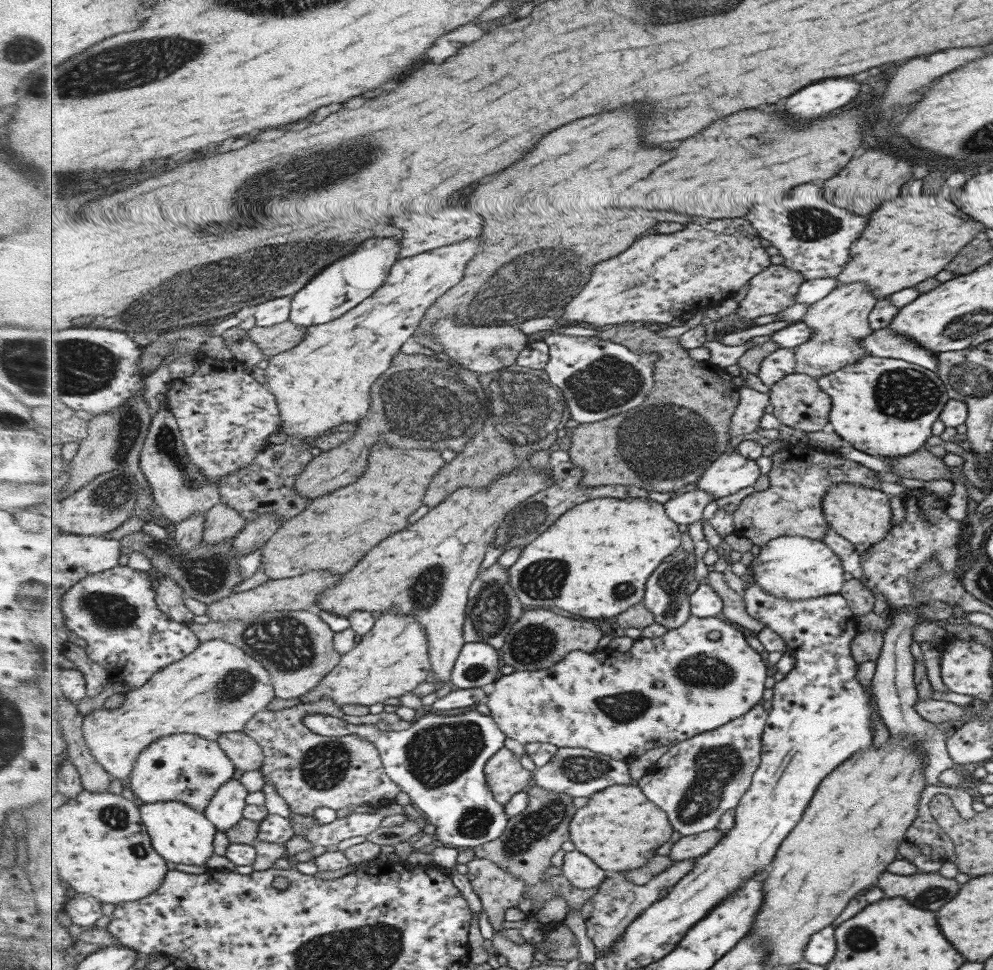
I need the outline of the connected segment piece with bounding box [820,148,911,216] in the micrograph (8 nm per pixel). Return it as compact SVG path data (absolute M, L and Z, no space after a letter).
M873 148L873 150L863 152L863 156L855 158L853 162L849 162L849 166L845 166L845 170L841 170L841 174L820 182L823 196L835 206L852 211L853 214L867 216L877 208L879 202L889 200L899 194L901 184L905 184L911 176L909 168L911 168L909 162L897 160L897 158L891 160L891 154Z

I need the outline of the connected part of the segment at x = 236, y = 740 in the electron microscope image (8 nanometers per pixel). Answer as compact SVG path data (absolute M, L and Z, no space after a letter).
M244 730L240 733L222 734L217 741L239 770L251 772L260 770L264 765L265 755L262 746Z

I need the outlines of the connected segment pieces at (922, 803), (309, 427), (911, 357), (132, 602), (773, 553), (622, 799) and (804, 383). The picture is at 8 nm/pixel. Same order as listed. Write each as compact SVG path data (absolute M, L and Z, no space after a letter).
M925 786L916 807L916 818L904 835L905 840L897 848L906 856L919 873L935 873L953 855L953 844L940 830L928 810L931 797L937 793L936 786Z
M463 240L455 246L441 246L427 250L417 256L399 258L393 264L387 282L377 292L373 292L367 300L355 306L351 312L337 318L337 322L329 322L325 326L308 327L308 334L301 344L292 350L287 350L268 358L265 377L268 390L276 396L277 405L281 412L281 430L288 436L297 436L312 441L331 428L337 428L347 422L359 422L369 414L371 408L371 386L389 370L393 358L399 354L401 346L418 333L420 323L437 299L459 285L465 266L479 250L477 240Z
M888 327L864 337L860 345L870 356L909 362L936 373L937 353L919 349L913 342L889 331Z
M119 565L81 580L64 596L66 622L76 640L84 644L91 659L103 665L108 677L125 682L133 690L201 644L189 626L174 622L161 610L153 581L147 572Z
M801 535L783 536L760 548L748 565L753 572L748 584L761 585L767 593L793 601L837 594L843 586L843 570L838 555L825 543Z
M636 784L609 786L608 789L593 794L588 800L588 804L582 807L573 818L570 825L570 841L578 851L589 855L589 858L592 858L607 874L627 873L644 868L657 856L657 848L665 845L675 834L668 815L661 807L651 802L648 795Z
M793 373L785 376L773 386L770 399L770 404L774 408L772 414L782 424L804 431L806 434L821 431L821 428L828 422L830 399L816 385L817 381L809 375Z

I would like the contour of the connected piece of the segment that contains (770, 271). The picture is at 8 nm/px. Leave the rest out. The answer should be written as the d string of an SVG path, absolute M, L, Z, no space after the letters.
M772 264L769 268L761 272L761 274L752 278L751 286L746 292L745 298L739 303L735 314L732 316L734 317L734 321L730 321L733 326L727 327L725 324L717 330L717 334L724 331L724 329L732 329L734 332L746 330L752 326L752 322L755 322L757 318L769 314L777 314L777 312L793 306L793 304L797 303L797 293L800 292L801 285L805 281L805 274L801 274L797 270L791 270L789 266L785 266L784 264Z

